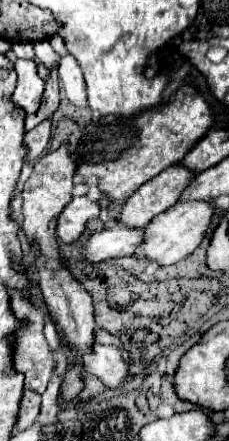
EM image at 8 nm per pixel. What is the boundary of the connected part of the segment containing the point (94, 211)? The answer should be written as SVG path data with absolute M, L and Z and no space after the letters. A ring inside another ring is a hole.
M86 195L74 197L58 217L56 225L58 239L74 243L84 233L84 225L98 215L100 215L100 205L96 201L88 199Z

